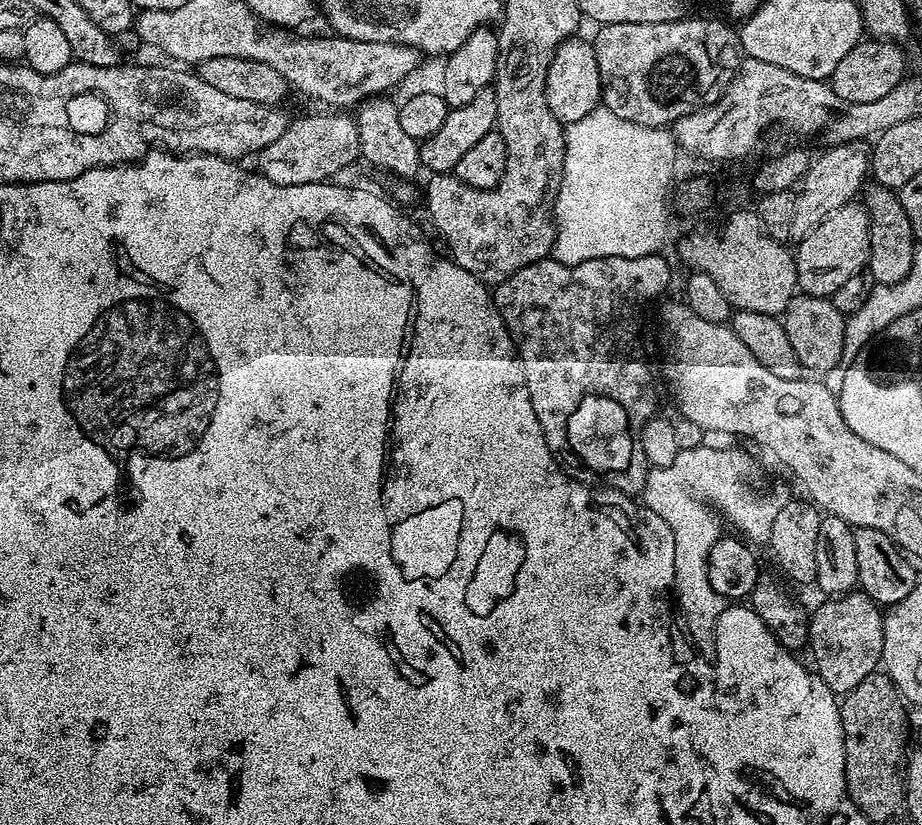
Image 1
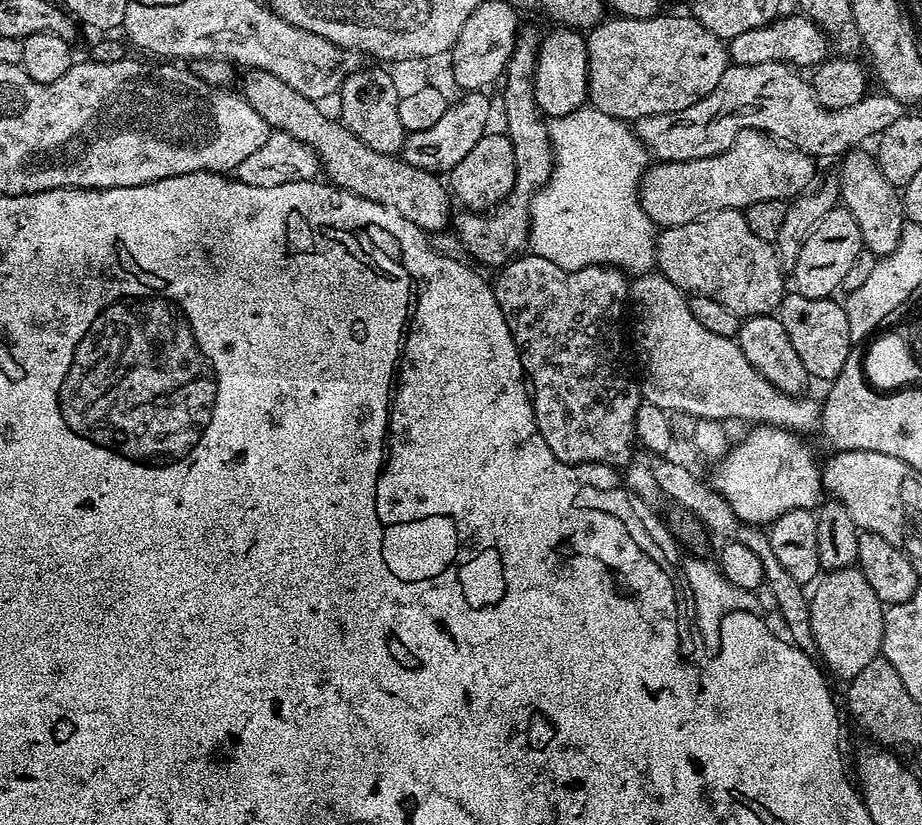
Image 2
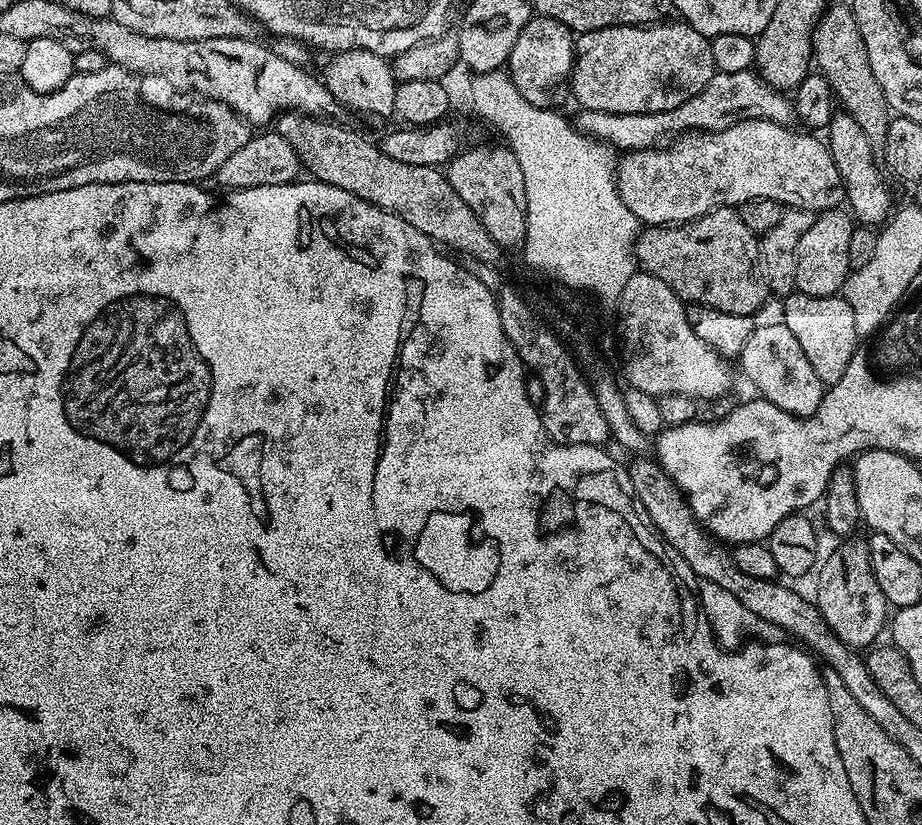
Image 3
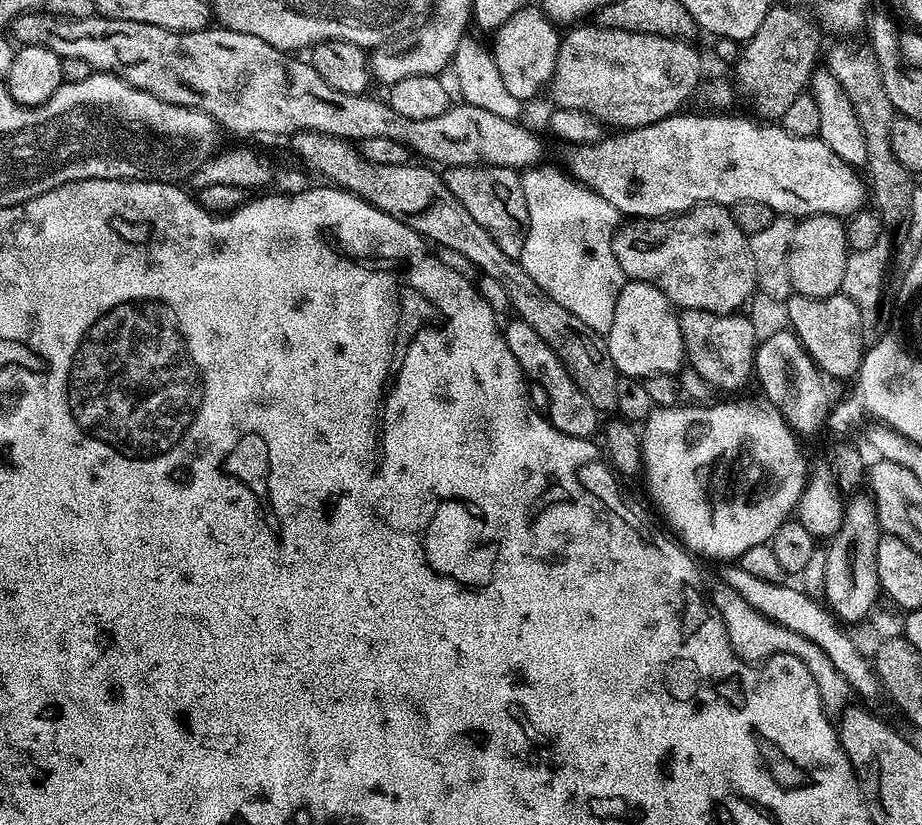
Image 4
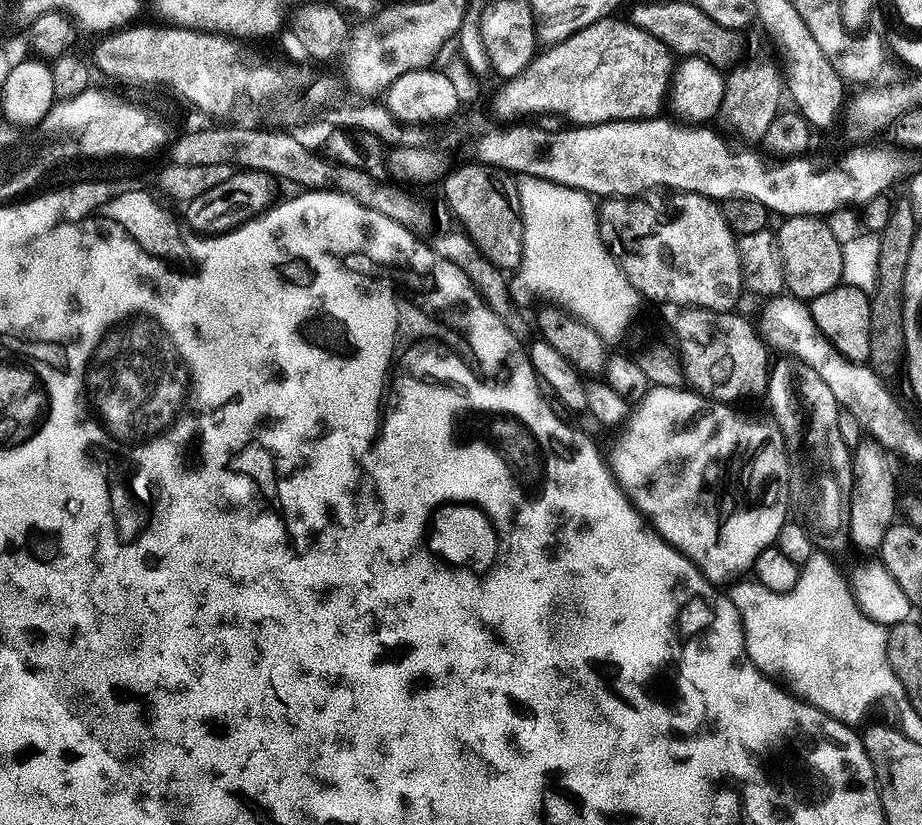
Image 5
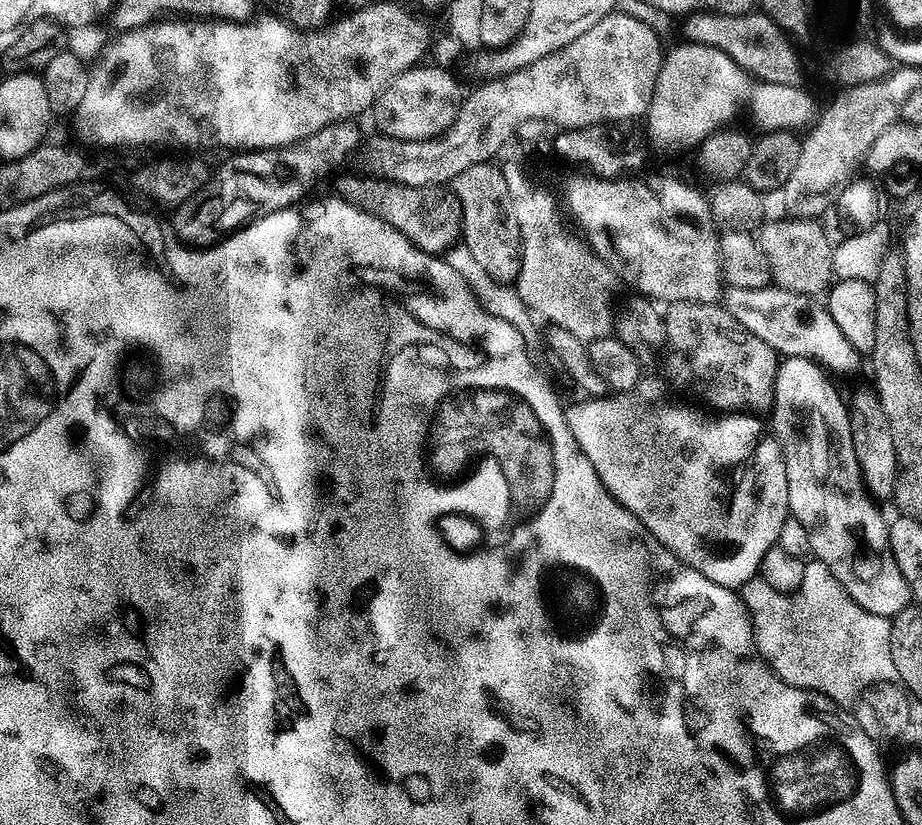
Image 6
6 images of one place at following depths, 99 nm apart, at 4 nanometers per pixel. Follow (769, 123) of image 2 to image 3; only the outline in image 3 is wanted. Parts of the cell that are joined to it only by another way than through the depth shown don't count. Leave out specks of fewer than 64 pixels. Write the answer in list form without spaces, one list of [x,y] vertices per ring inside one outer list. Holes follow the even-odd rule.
[[[716,71],[701,92],[669,112],[610,114],[606,110],[580,108],[577,113],[577,116],[574,116],[577,130],[591,140],[611,144],[613,149],[626,153],[665,147],[669,141],[681,134],[721,132],[743,120],[769,120],[788,126],[794,120],[794,104],[785,93],[778,88],[772,88],[755,71],[738,74]]]

